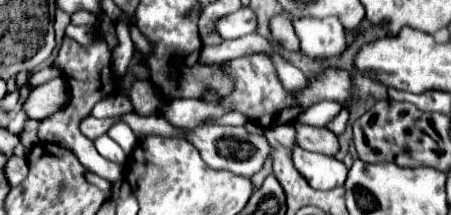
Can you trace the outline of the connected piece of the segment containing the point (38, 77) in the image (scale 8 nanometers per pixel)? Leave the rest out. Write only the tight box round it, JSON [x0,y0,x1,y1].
[29,65,61,88]

